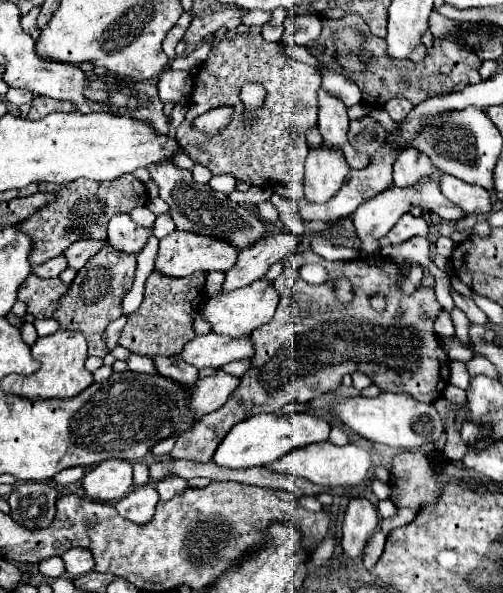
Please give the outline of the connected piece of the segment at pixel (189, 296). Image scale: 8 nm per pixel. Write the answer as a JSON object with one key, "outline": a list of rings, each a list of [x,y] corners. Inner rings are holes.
{"outline":[[[198,271],[183,279],[171,279],[171,277],[159,277],[159,273],[151,273],[145,283],[143,303],[135,313],[127,317],[119,345],[129,349],[131,353],[145,357],[157,357],[157,355],[171,357],[179,353],[179,347],[195,337],[191,327],[193,325],[191,303],[201,295],[206,275],[207,273]]]}

